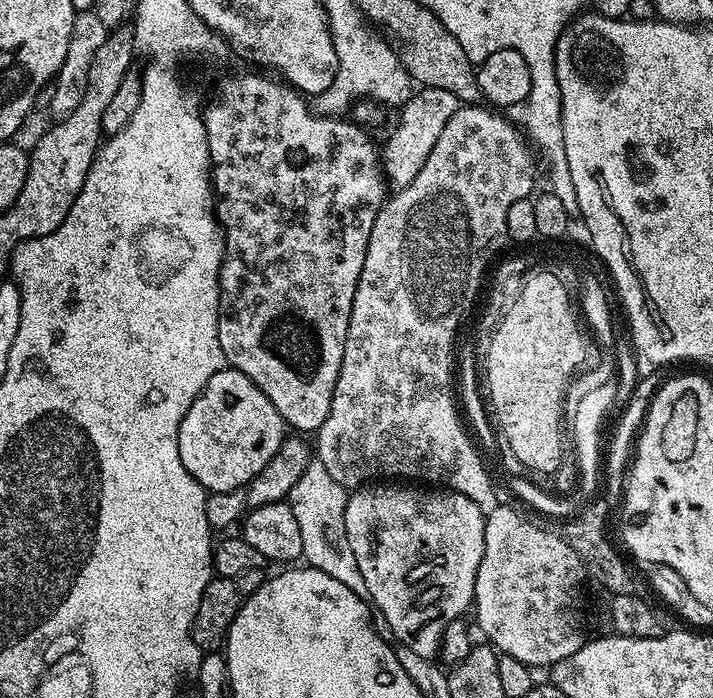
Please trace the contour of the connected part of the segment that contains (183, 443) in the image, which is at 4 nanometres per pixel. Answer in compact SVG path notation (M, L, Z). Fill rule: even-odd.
M225 366L206 386L201 390L200 396L190 406L186 418L182 418L182 426L178 430L178 454L182 458L182 466L191 476L201 484L209 493L235 492L243 489L274 458L274 454L280 448L280 443L286 438L286 425L284 419L274 410L274 402L246 378L231 366Z

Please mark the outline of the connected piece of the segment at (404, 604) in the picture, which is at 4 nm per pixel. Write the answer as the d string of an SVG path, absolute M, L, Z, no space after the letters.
M369 482L353 491L346 502L346 534L350 538L350 550L354 550L354 558L358 562L358 570L362 570L362 578L366 578L366 596L374 605L375 611L384 615L388 628L409 648L420 656L437 655L440 647L440 636L444 627L451 620L459 620L464 611L471 609L476 595L476 575L484 553L484 522L486 516L480 507L466 494L458 494L451 490L441 490L436 486L413 486L408 482Z

